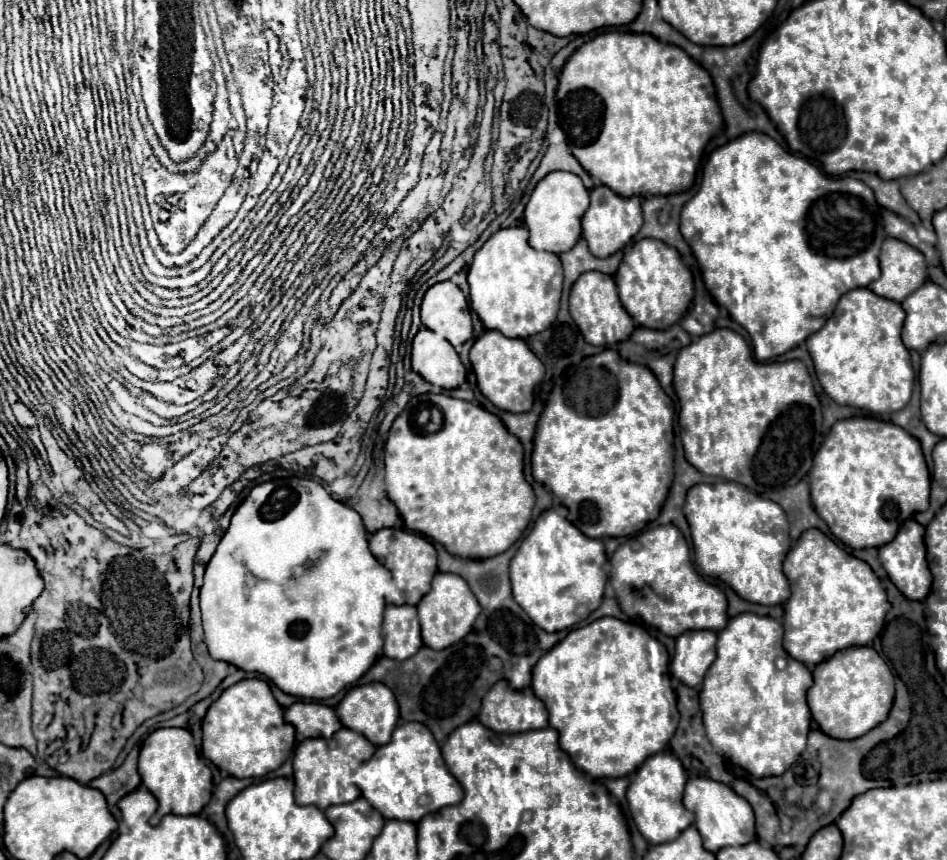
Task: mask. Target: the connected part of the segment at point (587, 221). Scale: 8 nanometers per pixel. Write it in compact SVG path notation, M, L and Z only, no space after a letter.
M596 186L590 192L590 206L586 214L582 216L582 238L588 242L588 248L596 258L612 256L614 252L622 250L634 238L634 234L642 226L640 206L642 206L640 196L632 196L624 200L622 196L616 196L610 188L604 188L604 186Z

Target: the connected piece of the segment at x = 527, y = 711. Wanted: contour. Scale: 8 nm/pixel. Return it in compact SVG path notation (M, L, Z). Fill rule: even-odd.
M504 680L494 684L490 692L482 700L482 708L478 714L478 722L484 724L486 728L498 732L498 734L518 734L518 732L528 732L528 730L540 730L548 726L548 712L540 700L536 700L534 692L528 690L512 690Z

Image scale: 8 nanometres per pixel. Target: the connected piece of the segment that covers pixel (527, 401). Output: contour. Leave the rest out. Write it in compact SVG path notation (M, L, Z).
M496 330L484 332L470 350L470 364L478 378L480 392L500 410L522 414L530 412L534 402L534 388L544 378L544 364L532 354L520 338L506 338Z

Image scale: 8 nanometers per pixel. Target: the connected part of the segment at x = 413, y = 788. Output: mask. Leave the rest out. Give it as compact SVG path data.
M420 722L400 724L392 732L392 740L376 748L370 760L356 760L348 756L344 748L336 746L332 738L328 741L328 747L332 758L344 760L350 766L352 784L360 788L358 798L366 798L368 804L372 804L372 808L376 808L386 820L406 820L416 824L428 812L458 804L464 798L458 780L448 772L444 764L440 746L436 744L432 732L428 732L428 728L424 728Z

